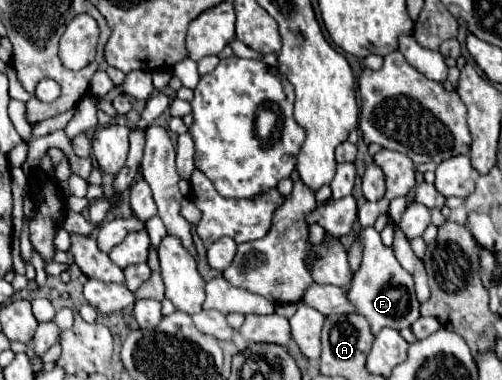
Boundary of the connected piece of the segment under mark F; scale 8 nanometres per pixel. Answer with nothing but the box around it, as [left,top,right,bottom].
[348,228,420,334]

